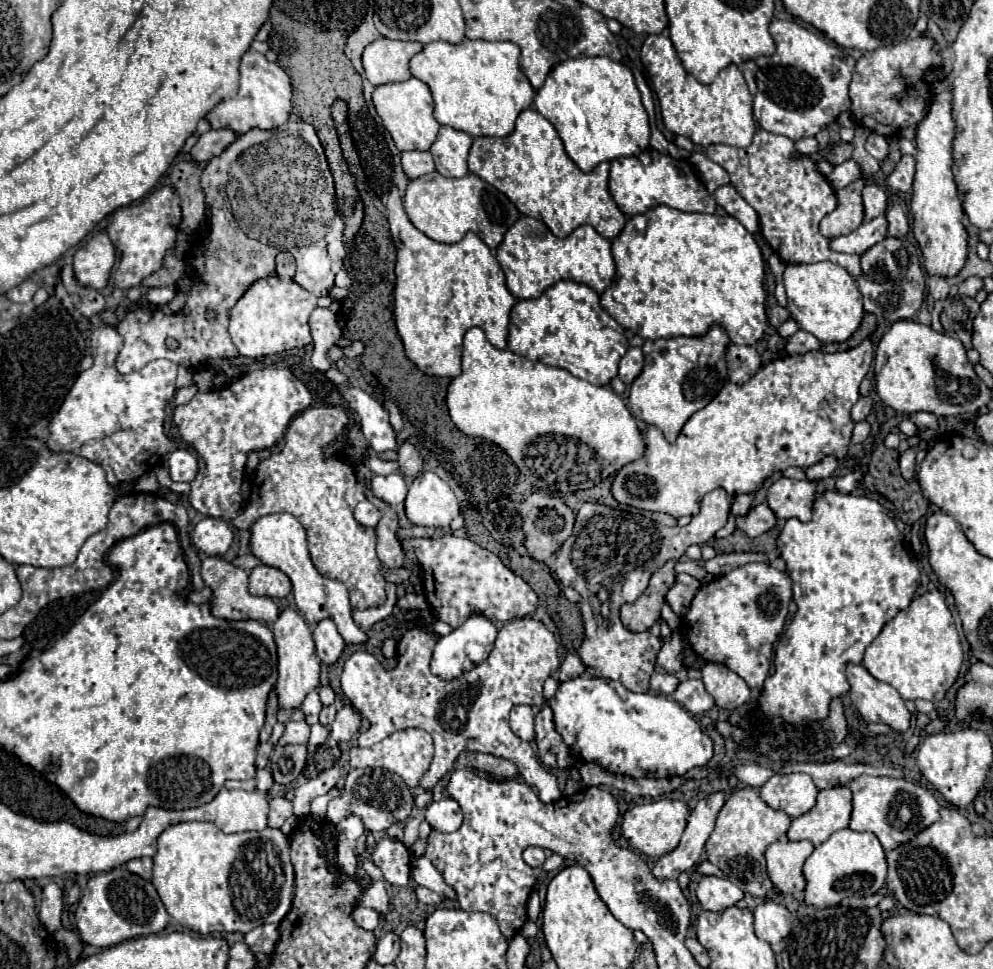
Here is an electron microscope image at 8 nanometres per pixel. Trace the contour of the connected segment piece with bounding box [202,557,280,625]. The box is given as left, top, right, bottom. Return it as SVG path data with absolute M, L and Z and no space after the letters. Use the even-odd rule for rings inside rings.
M206 557L202 561L202 579L206 587L212 589L212 599L210 599L210 611L214 617L220 619L230 619L230 621L240 621L240 619L254 619L262 621L266 625L272 625L276 617L280 615L280 609L270 597L254 597L248 593L248 573L234 567L222 557Z

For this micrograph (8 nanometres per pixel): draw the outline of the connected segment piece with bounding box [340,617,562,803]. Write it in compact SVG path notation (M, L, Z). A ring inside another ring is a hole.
M522 617L522 619L514 619L502 625L502 629L498 631L494 649L490 651L488 659L482 661L480 665L476 665L472 671L464 673L462 677L454 679L454 681L442 681L440 677L430 673L430 655L434 649L436 641L420 631L420 629L410 629L402 635L402 639L398 641L396 647L396 659L398 665L390 671L381 668L381 664L377 662L376 657L368 652L355 652L346 663L344 663L344 671L342 671L342 691L346 695L346 699L352 703L352 707L370 721L370 729L366 733L358 735L358 745L360 747L370 747L382 739L386 739L388 735L408 729L408 727L416 727L416 729L424 729L432 735L434 739L434 761L428 769L428 773L422 777L420 787L422 789L434 789L454 767L456 757L462 751L480 751L480 753L490 753L496 757L504 757L508 761L512 761L518 767L518 775L532 787L538 787L540 799L544 803L552 803L556 799L562 797L556 777L552 773L548 773L536 759L536 753L532 749L530 743L522 741L520 737L516 737L510 727L508 727L508 713L512 709L512 705L542 705L544 703L544 695L542 695L542 685L544 681L558 669L560 661L558 661L558 643L554 639L554 635L536 619L532 617Z

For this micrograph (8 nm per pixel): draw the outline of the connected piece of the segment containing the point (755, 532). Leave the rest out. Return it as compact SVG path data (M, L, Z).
M760 503L752 507L748 513L736 515L734 523L736 523L736 529L744 531L748 537L758 537L774 527L776 515L772 513L772 509L768 509L766 503Z

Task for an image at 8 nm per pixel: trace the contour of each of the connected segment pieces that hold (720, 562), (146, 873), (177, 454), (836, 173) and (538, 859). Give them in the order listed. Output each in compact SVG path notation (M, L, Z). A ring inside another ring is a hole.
M726 553L726 555L716 555L710 561L704 561L702 567L704 567L706 573L726 575L732 569L736 569L740 565L746 565L746 563L754 563L754 561L768 563L768 557L764 553Z
M140 857L140 859L132 859L126 863L126 869L130 873L136 873L144 879L152 879L152 859L150 857Z
M176 449L170 453L170 479L172 481L192 481L198 471L196 457L186 449Z
M848 159L844 161L842 165L834 167L834 171L826 177L826 181L830 183L832 189L842 189L846 185L850 185L852 181L860 179L862 177L862 171L860 171L860 165L854 161L854 159Z
M528 847L528 849L524 851L524 861L526 861L532 869L540 869L542 863L544 863L544 859L546 859L546 853L544 853L544 849L540 849L540 847Z

